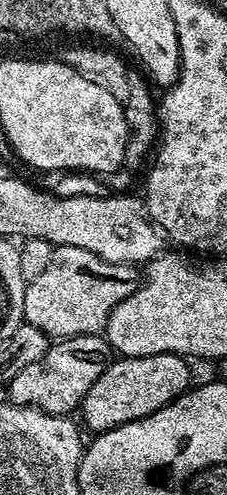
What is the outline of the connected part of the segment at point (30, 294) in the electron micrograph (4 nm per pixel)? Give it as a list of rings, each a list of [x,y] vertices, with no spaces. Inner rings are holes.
[[[57,245],[48,254],[46,268],[37,277],[31,278],[24,287],[24,321],[42,331],[49,339],[91,337],[100,335],[108,328],[108,317],[120,301],[132,294],[133,282],[120,277],[121,266],[103,261],[98,255],[82,247]]]

